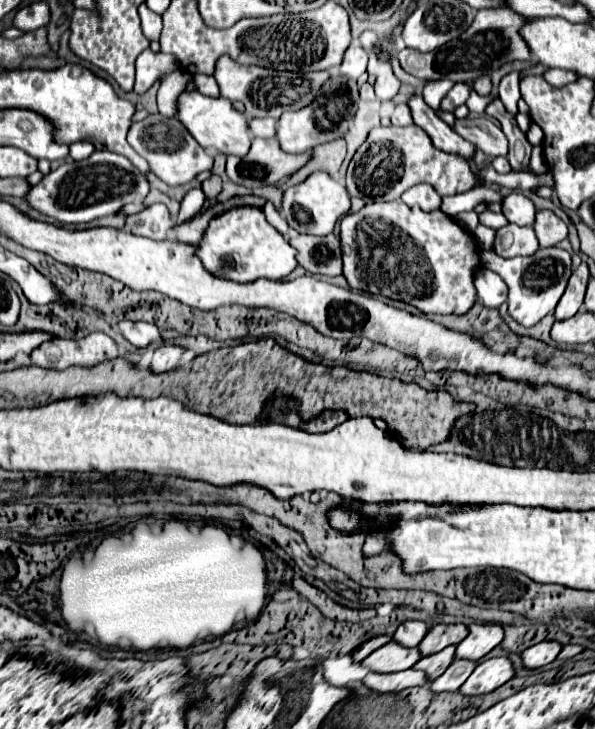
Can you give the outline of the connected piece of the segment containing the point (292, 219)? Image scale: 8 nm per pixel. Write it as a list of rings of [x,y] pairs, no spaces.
[[[328,172],[310,174],[304,182],[288,188],[282,200],[282,216],[294,230],[302,234],[328,236],[334,230],[338,218],[348,214],[348,210],[350,210],[350,198],[346,188],[340,182],[336,182]]]

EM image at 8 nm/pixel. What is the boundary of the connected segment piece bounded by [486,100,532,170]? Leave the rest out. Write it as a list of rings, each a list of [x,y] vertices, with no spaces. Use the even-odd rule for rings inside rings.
[[[494,100],[486,108],[486,114],[492,114],[502,124],[502,130],[504,130],[508,142],[510,142],[510,148],[508,148],[508,162],[510,162],[510,166],[516,168],[516,170],[526,168],[528,160],[530,160],[530,154],[532,154],[532,144],[526,140],[526,136],[516,126],[514,116],[506,112],[506,108],[504,108],[504,104],[500,100]]]

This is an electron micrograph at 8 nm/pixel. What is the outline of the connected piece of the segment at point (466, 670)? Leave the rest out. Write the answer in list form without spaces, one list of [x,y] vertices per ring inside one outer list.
[[[454,658],[452,664],[446,668],[446,672],[444,672],[442,676],[438,676],[436,680],[430,682],[430,690],[432,690],[432,692],[458,690],[458,688],[466,682],[466,678],[472,674],[474,668],[476,668],[476,662]]]

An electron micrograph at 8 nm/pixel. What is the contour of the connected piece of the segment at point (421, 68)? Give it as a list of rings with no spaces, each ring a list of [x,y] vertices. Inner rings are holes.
[[[500,8],[500,10],[480,10],[472,22],[472,26],[454,38],[452,42],[432,50],[432,52],[418,52],[412,48],[404,48],[398,54],[400,66],[422,80],[436,80],[436,78],[448,78],[452,82],[466,82],[466,80],[476,80],[484,74],[490,74],[498,70],[500,66],[514,62],[514,60],[532,60],[530,46],[520,34],[520,28],[528,22],[522,14],[510,10],[510,8]]]

